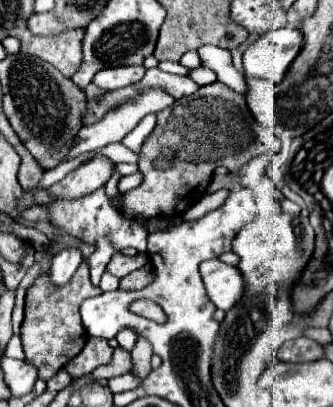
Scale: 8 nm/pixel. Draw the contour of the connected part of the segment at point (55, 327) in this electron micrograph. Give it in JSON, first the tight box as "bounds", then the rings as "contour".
{"bounds":[21,264,101,380],"contour":[[[81,264],[73,278],[63,286],[53,286],[49,280],[49,270],[41,272],[41,276],[33,282],[33,286],[27,290],[25,298],[25,320],[21,326],[21,340],[25,350],[25,360],[37,366],[39,378],[49,380],[59,370],[67,366],[67,362],[81,352],[87,340],[87,332],[81,324],[79,306],[85,298],[101,294],[101,288],[91,284],[89,278],[89,264]]]}

